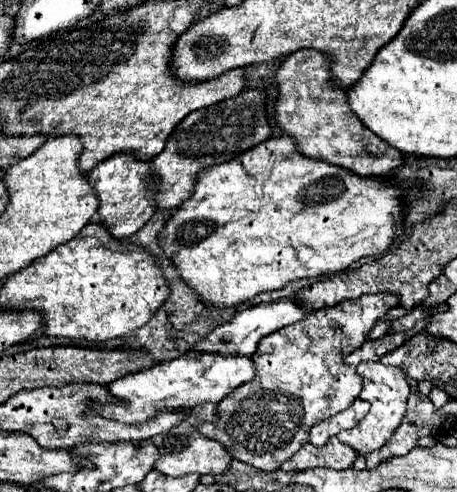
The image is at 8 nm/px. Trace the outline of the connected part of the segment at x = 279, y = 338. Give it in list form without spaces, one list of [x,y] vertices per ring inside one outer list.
[[[379,292],[379,294],[369,294],[369,296],[359,296],[357,300],[345,300],[339,302],[331,308],[321,308],[309,314],[309,318],[289,324],[265,338],[261,338],[259,348],[255,352],[255,362],[257,362],[257,378],[253,378],[251,384],[243,384],[233,394],[225,396],[225,408],[219,408],[219,422],[215,424],[201,424],[197,430],[201,434],[211,436],[227,446],[229,454],[233,454],[235,460],[241,460],[253,468],[271,472],[277,470],[287,458],[291,458],[303,444],[307,444],[309,428],[317,424],[317,420],[333,416],[341,410],[345,410],[361,392],[363,388],[363,378],[357,374],[355,366],[345,364],[343,356],[345,352],[355,350],[365,342],[365,336],[369,338],[381,338],[389,332],[391,320],[389,322],[379,322],[391,308],[399,304],[397,294],[391,292]]]

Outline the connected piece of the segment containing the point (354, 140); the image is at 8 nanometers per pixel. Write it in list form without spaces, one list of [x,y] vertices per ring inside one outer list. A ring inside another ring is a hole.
[[[297,50],[289,54],[279,70],[277,70],[277,100],[275,100],[275,124],[285,136],[295,140],[295,146],[301,154],[313,160],[321,160],[327,164],[337,164],[359,176],[385,176],[401,164],[401,152],[393,150],[387,142],[381,142],[369,128],[361,124],[353,114],[349,114],[349,106],[345,106],[345,92],[333,90],[333,86],[325,86],[329,82],[329,70],[325,70],[325,56],[315,50]]]

